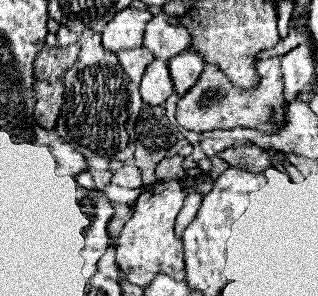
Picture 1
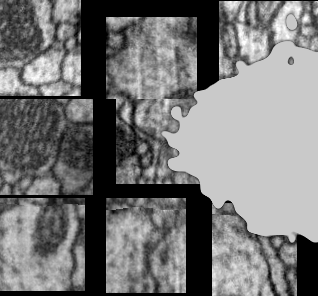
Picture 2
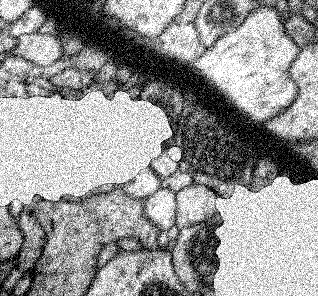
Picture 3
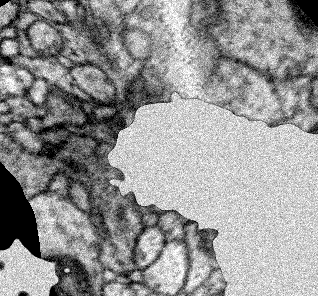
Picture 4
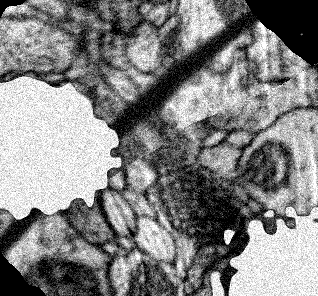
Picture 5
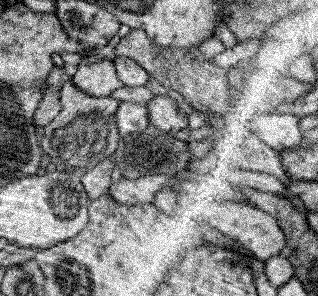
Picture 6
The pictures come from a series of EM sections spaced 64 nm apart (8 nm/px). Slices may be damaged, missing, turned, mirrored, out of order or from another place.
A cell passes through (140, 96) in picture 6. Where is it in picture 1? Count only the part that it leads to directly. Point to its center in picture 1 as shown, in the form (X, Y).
(135, 63)

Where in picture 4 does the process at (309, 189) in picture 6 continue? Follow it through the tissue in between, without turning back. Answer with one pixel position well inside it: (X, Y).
(140, 47)

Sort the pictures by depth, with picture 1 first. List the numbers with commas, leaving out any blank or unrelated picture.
1, 2, 3, 5, 4, 6

